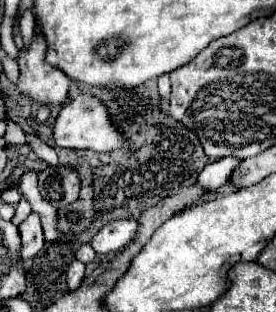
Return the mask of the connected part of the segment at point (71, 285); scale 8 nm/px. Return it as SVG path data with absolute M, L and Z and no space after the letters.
M72 261L70 267L68 267L68 273L66 273L66 285L70 291L76 291L80 287L84 279L84 263L82 261Z

